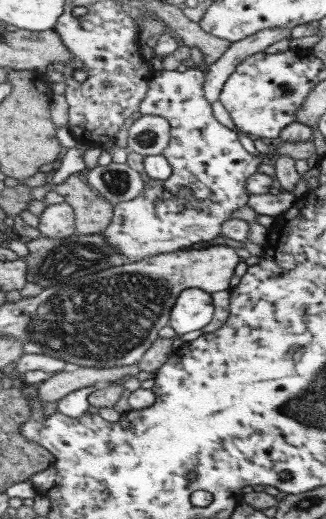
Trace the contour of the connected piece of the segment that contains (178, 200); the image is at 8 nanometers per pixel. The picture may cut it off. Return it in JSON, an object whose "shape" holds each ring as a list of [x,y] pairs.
{"shape":[[[198,68],[186,69],[184,72],[178,72],[176,70],[161,70],[153,72],[153,76],[150,77],[150,90],[148,96],[144,98],[142,102],[140,113],[154,115],[157,117],[162,117],[168,121],[169,124],[169,140],[162,150],[162,156],[168,161],[170,165],[170,177],[167,180],[162,182],[149,180],[145,184],[144,192],[141,195],[135,194],[134,197],[129,198],[126,201],[119,202],[115,204],[114,218],[110,226],[105,230],[102,235],[106,237],[107,246],[112,245],[116,247],[122,255],[130,258],[130,262],[140,262],[144,258],[150,258],[158,253],[172,253],[180,248],[188,248],[196,242],[208,242],[212,238],[216,238],[217,235],[220,235],[220,229],[222,229],[222,223],[226,219],[231,218],[232,213],[236,209],[246,205],[246,199],[248,199],[248,192],[246,192],[245,181],[256,173],[257,166],[262,160],[262,156],[252,156],[246,152],[246,150],[240,145],[240,140],[238,139],[237,130],[230,130],[223,125],[221,125],[216,119],[212,116],[212,110],[210,109],[210,102],[205,98],[204,88],[205,84],[205,73]]]}

